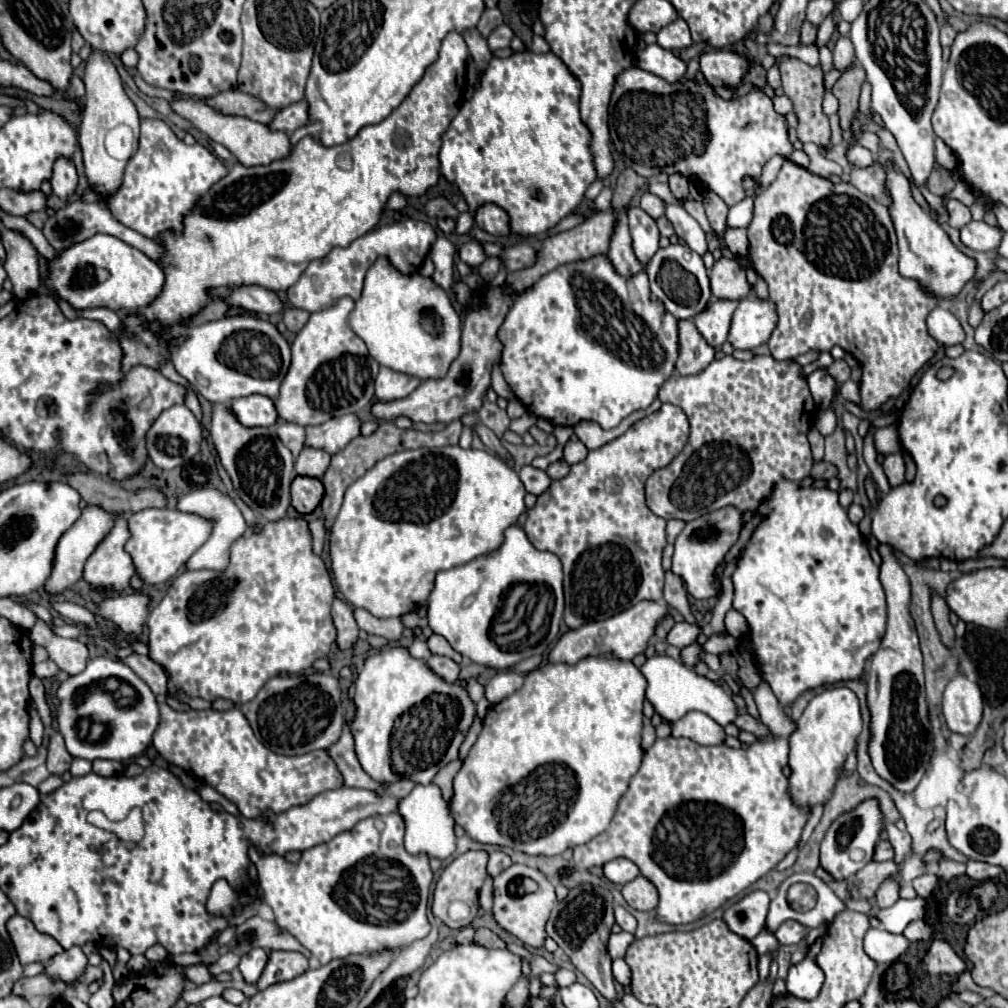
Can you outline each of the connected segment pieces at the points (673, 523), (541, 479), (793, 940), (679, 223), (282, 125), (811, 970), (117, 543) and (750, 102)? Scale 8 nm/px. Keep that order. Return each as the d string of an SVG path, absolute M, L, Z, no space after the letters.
M677 519L667 521L667 543L675 543L675 539L677 539L677 535L681 533L683 527L685 527L683 521L677 521Z
M527 465L527 467L523 467L523 469L519 471L519 479L521 479L521 483L525 485L525 489L527 489L529 493L533 493L533 495L541 495L541 493L551 485L549 475L547 475L545 471L541 471L541 469L531 467L531 465Z
M789 919L775 931L775 937L779 939L781 945L797 945L807 937L807 929L801 923Z
M667 205L665 215L671 221L677 237L683 239L685 245L689 245L699 255L705 255L707 253L705 231L699 227L699 223L681 205Z
M305 99L285 107L283 111L279 111L275 115L275 119L269 123L271 129L275 131L285 131L285 133L291 133L303 125L309 123L309 103Z
M815 943L805 959L797 965L791 965L789 975L785 979L787 983L787 993L799 997L799 999L815 999L821 991L821 985L825 981L823 969L817 963L819 955L819 943Z
M117 513L113 529L105 535L105 539L97 545L97 549L89 555L85 563L83 577L93 587L111 587L111 589L125 589L129 579L133 577L133 559L125 553L125 543L129 541L129 527L127 519Z
M639 67L625 69L615 81L609 105L609 129L615 151L625 161L625 165L635 169L639 175L655 177L661 171L669 175L681 173L685 177L697 175L699 181L705 183L703 187L715 191L727 205L735 205L743 199L741 177L753 177L759 181L763 165L773 155L789 157L793 153L793 145L787 137L785 117L773 111L771 99L761 91L751 91L749 95L735 101L723 101L705 83L691 79L667 83L665 79Z

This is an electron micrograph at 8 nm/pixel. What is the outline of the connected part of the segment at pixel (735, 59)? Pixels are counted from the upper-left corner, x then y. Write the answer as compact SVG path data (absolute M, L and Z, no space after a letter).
M717 49L701 55L701 71L709 85L719 85L733 91L741 85L749 69L751 69L749 59L737 51Z

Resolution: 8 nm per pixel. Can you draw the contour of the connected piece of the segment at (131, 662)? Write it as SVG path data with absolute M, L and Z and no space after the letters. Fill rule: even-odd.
M129 655L123 661L149 685L154 694L160 693L161 689L167 689L165 685L167 686L168 677L165 675L165 671L155 661L151 661L149 657Z

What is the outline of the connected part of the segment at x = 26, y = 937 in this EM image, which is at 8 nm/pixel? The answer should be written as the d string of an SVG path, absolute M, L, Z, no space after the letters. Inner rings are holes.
M13 915L7 921L7 931L21 965L29 965L35 961L47 963L51 957L63 951L63 947L53 937L37 931L35 925L21 915Z

